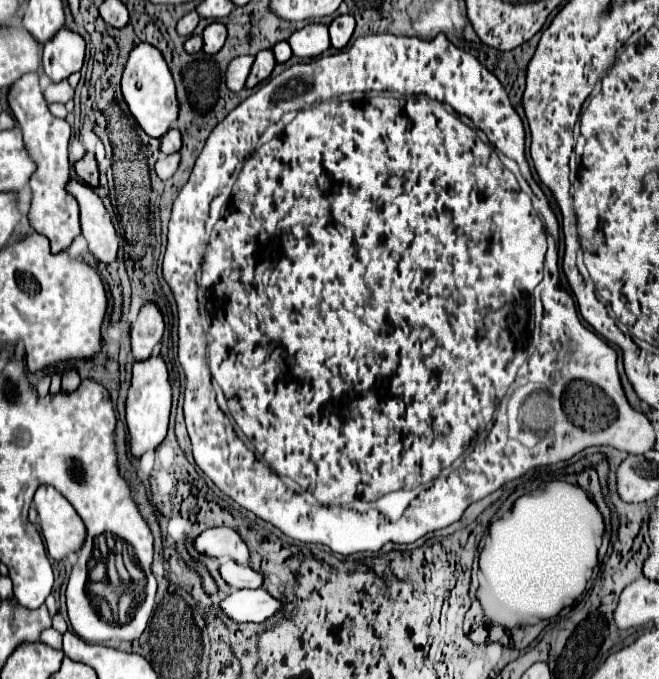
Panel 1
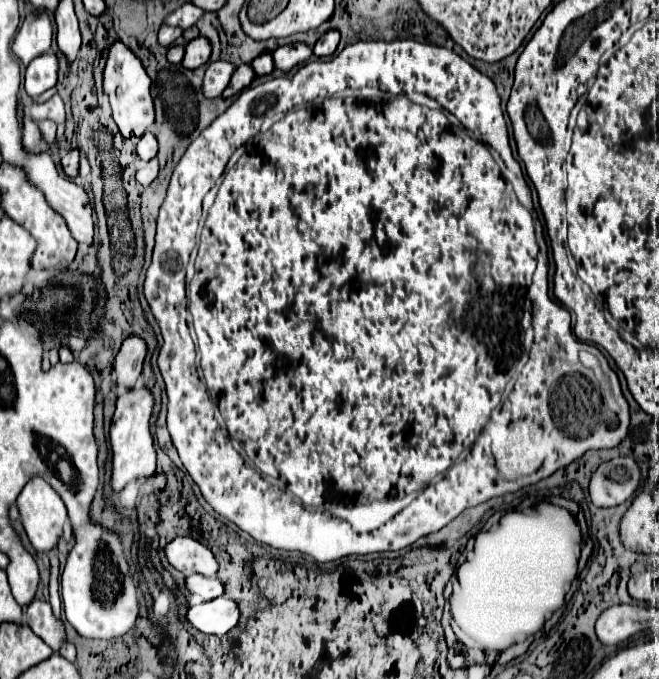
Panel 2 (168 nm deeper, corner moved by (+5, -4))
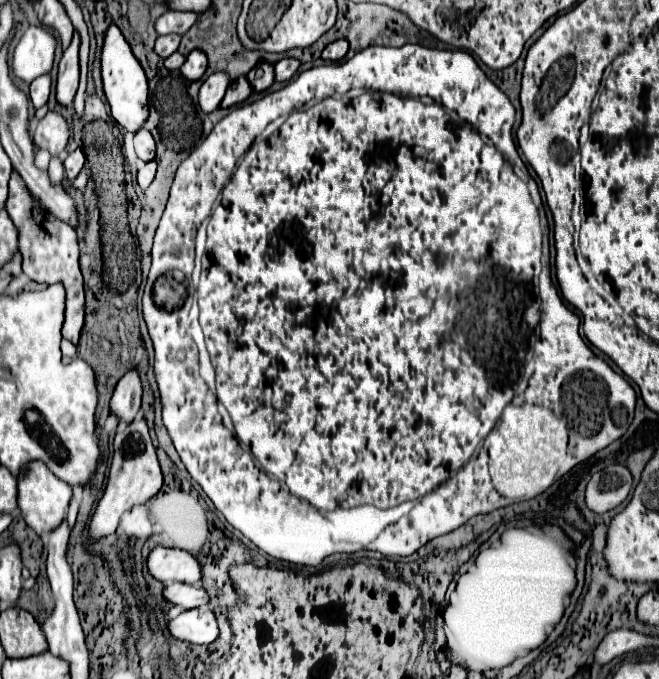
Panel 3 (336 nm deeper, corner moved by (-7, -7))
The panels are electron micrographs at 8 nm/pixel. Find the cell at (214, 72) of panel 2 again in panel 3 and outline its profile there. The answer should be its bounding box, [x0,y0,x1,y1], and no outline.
[198,72,230,114]

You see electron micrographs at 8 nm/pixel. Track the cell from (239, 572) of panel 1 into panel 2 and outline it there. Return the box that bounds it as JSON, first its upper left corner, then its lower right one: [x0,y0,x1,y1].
[186,575,224,604]

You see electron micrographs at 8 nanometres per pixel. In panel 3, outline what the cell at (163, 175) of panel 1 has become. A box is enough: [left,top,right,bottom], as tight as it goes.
[136,160,156,190]

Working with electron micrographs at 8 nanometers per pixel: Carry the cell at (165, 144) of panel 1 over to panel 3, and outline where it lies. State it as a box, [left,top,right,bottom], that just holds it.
[134,128,156,162]

